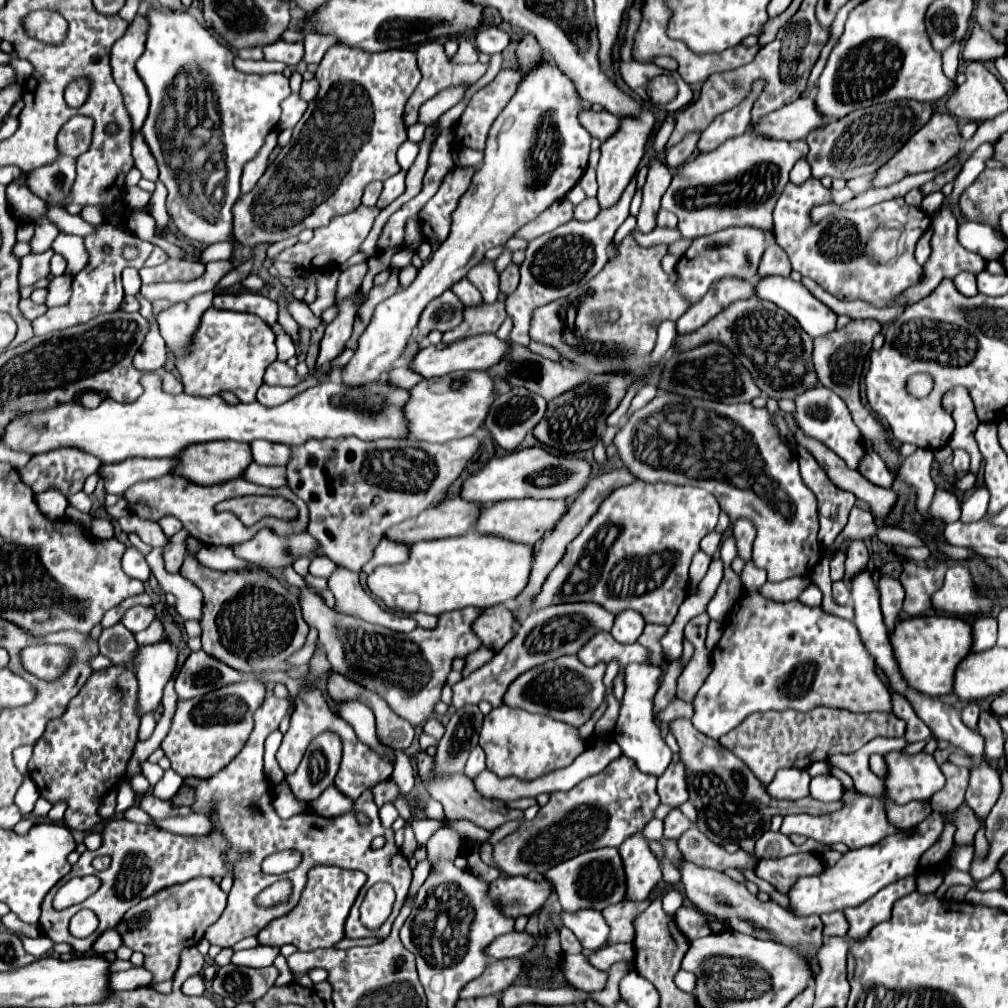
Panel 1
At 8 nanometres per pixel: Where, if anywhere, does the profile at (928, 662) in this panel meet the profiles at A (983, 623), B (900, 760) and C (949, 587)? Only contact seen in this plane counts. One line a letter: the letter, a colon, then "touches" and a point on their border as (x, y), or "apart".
A: touches (972, 637)
B: apart
C: touches (952, 614)

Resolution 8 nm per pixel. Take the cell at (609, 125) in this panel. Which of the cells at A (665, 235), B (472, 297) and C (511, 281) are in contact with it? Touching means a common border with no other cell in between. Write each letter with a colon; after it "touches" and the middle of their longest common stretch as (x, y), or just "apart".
A: apart
B: apart
C: apart

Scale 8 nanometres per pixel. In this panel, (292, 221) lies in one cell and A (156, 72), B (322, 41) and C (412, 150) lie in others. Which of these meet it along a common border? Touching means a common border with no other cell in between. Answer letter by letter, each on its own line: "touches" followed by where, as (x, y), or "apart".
A: touches (232, 213)
B: touches (327, 50)
C: touches (396, 154)

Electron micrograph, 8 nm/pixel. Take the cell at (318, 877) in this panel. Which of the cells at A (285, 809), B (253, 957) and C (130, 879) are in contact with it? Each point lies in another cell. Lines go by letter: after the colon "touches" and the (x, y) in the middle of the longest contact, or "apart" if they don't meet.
A: apart
B: touches (269, 946)
C: touches (304, 886)

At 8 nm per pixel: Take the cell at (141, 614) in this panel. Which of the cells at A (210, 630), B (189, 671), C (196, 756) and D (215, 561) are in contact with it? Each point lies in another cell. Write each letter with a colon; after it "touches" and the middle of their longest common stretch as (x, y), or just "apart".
A: apart
B: apart
C: apart
D: apart

